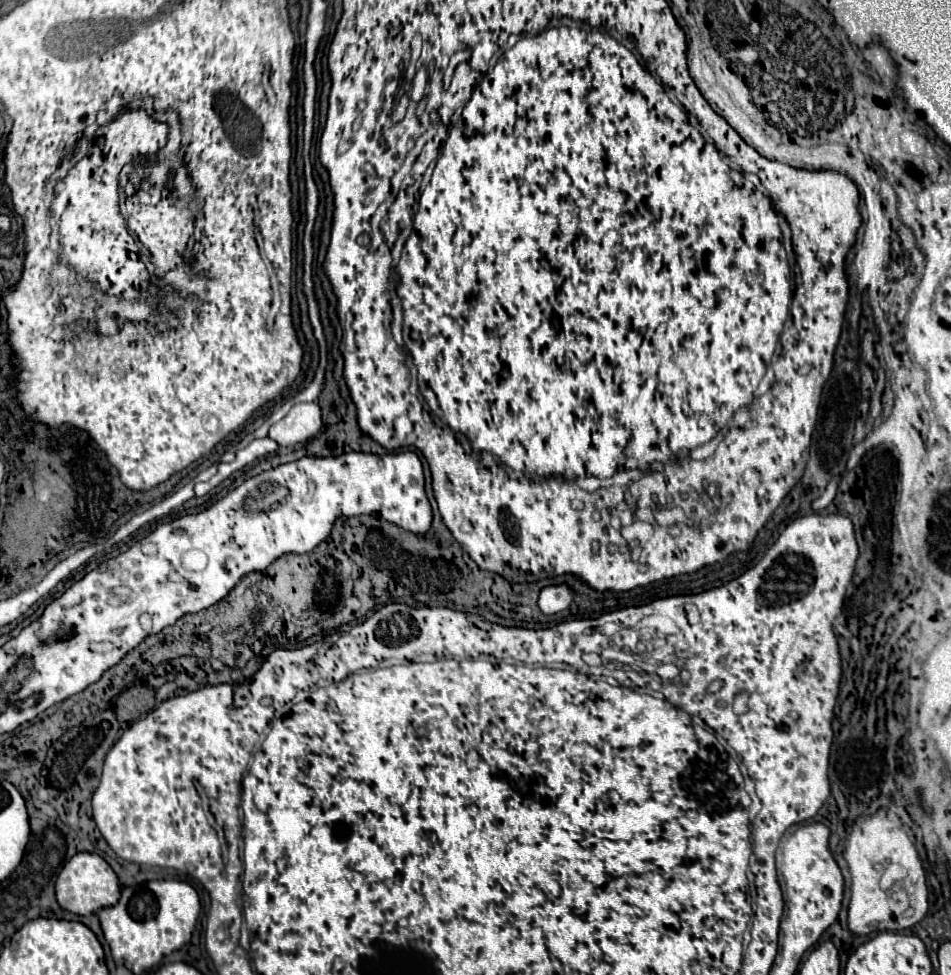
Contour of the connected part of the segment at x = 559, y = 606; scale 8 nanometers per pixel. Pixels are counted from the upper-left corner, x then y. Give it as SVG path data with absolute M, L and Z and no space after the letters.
M553 585L553 587L545 587L539 595L539 609L547 615L559 613L563 609L567 609L573 601L573 593L569 587L565 585Z

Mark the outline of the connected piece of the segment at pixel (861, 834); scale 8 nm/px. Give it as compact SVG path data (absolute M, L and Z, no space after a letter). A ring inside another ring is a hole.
M867 819L859 827L855 827L845 843L845 861L851 873L851 901L847 911L849 929L857 935L873 933L873 931L901 931L919 923L927 913L927 879L919 855L905 835L889 819ZM889 863L899 863L907 869L907 877L895 885L891 891L883 891L879 887L881 873Z

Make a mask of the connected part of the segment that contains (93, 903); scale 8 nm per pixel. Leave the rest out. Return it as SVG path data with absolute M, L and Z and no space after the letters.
M77 853L73 855L67 865L61 869L57 883L55 883L55 891L57 891L57 901L59 905L75 915L93 915L103 907L111 907L119 901L121 895L121 887L117 881L115 871L109 867L109 863L95 855L95 853Z

